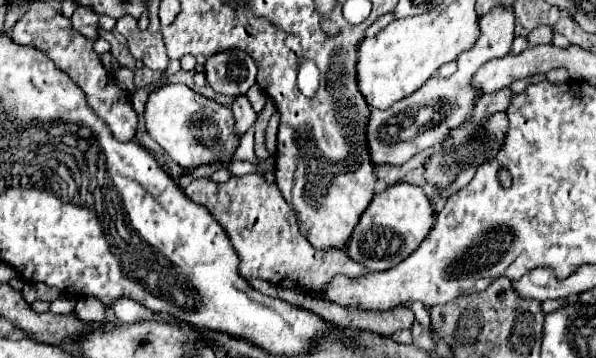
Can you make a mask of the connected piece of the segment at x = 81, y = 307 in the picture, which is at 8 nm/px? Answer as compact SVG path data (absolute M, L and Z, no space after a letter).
M80 298L76 304L76 316L80 322L88 324L88 322L96 322L96 324L104 324L104 322L114 322L114 312L106 310L102 306L102 302L94 300L94 298Z

